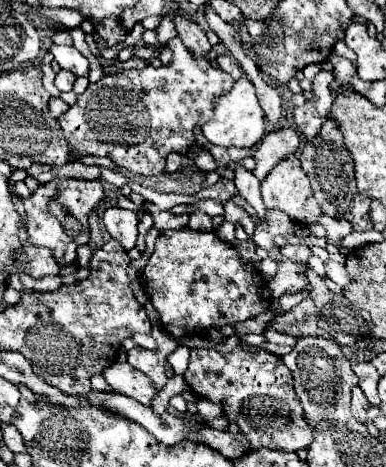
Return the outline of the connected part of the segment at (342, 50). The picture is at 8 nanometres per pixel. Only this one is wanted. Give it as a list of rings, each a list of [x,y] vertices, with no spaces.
[[[338,41],[335,46],[334,46],[334,53],[340,57],[345,57],[349,59],[352,64],[357,67],[357,56],[351,50],[345,43],[344,41]]]

